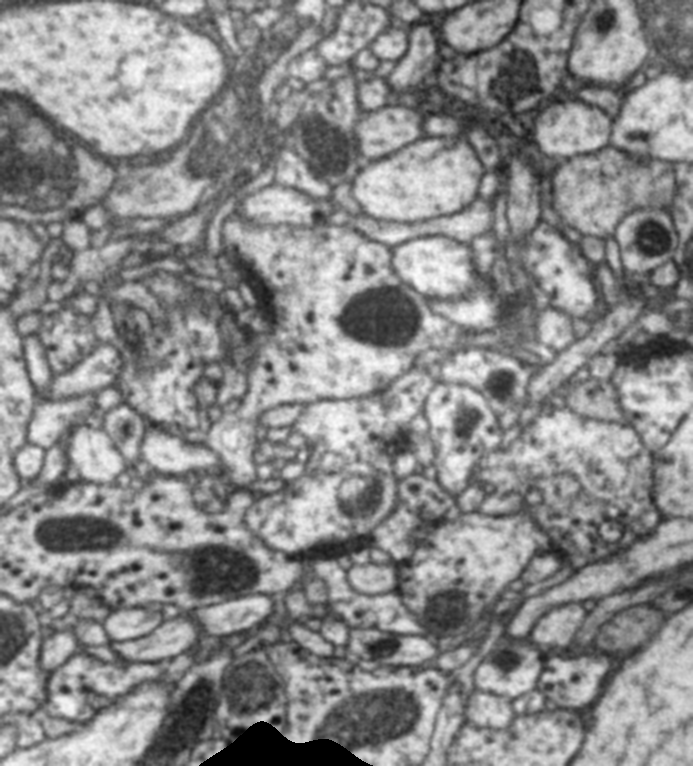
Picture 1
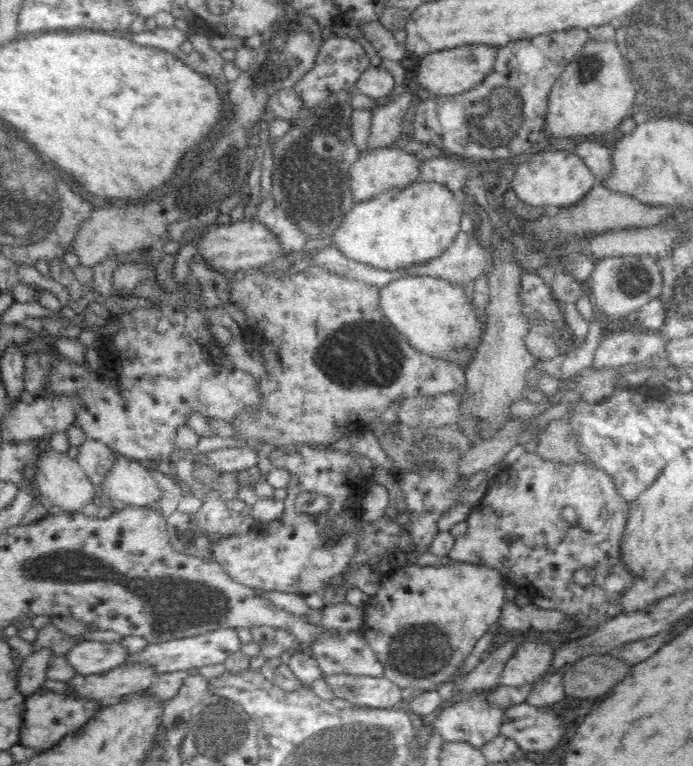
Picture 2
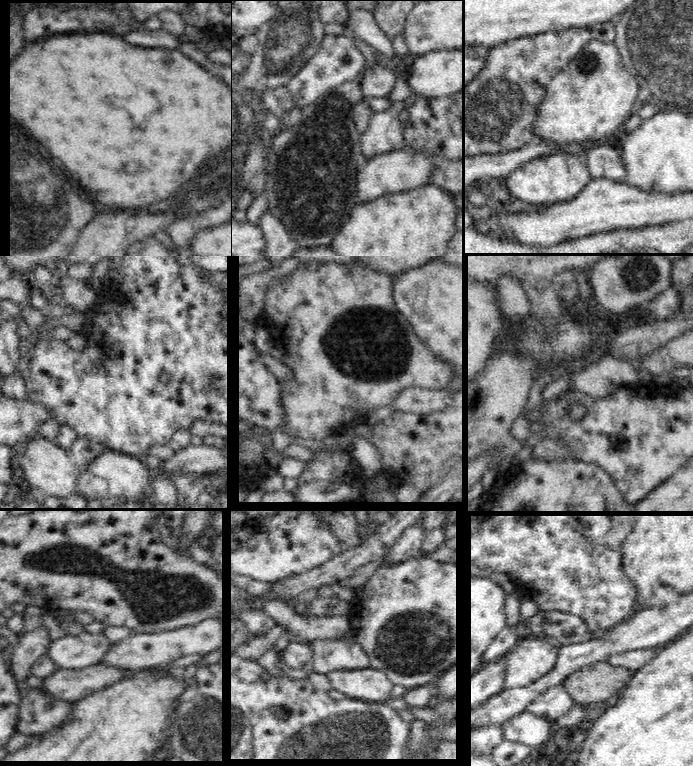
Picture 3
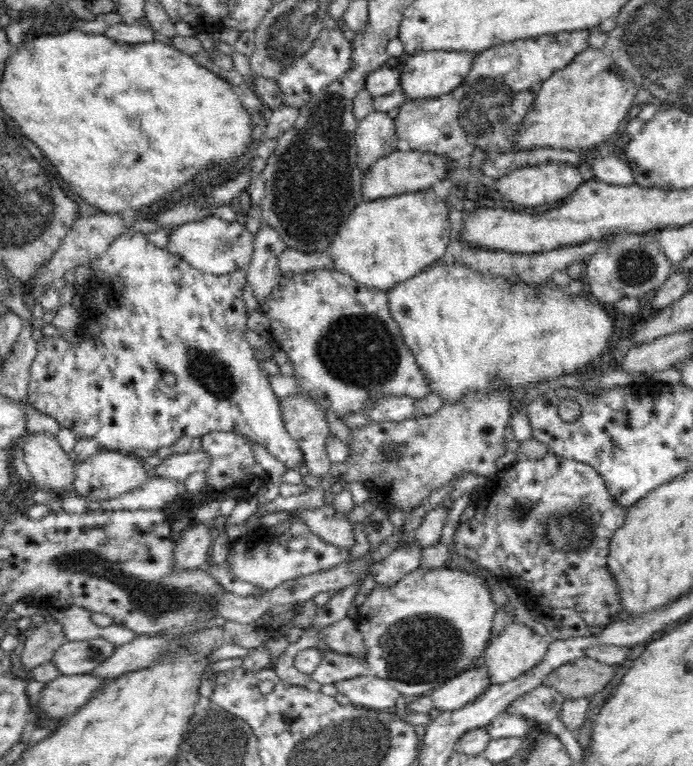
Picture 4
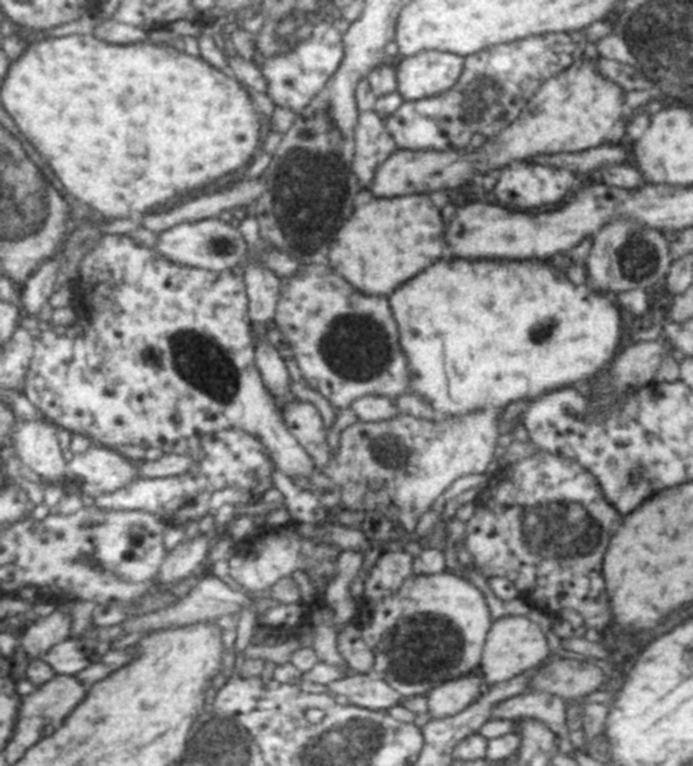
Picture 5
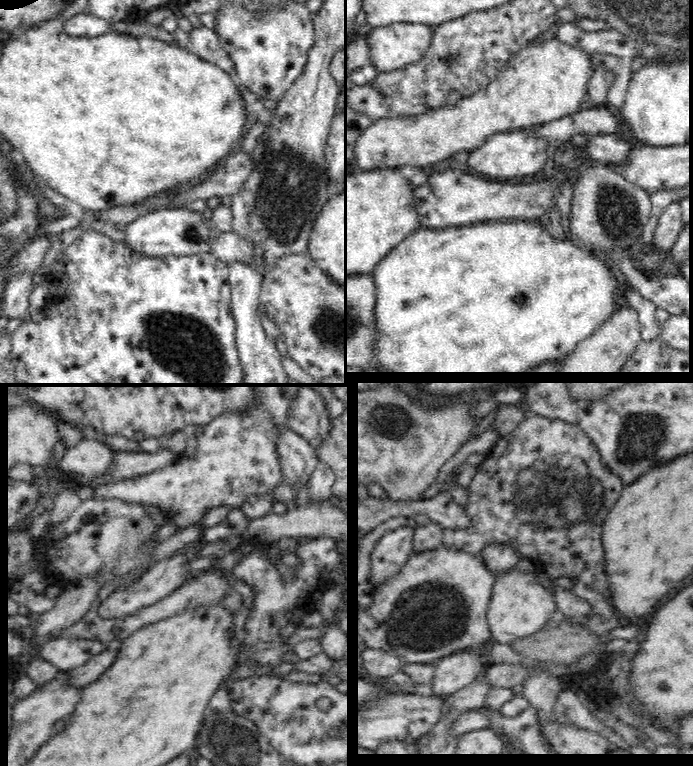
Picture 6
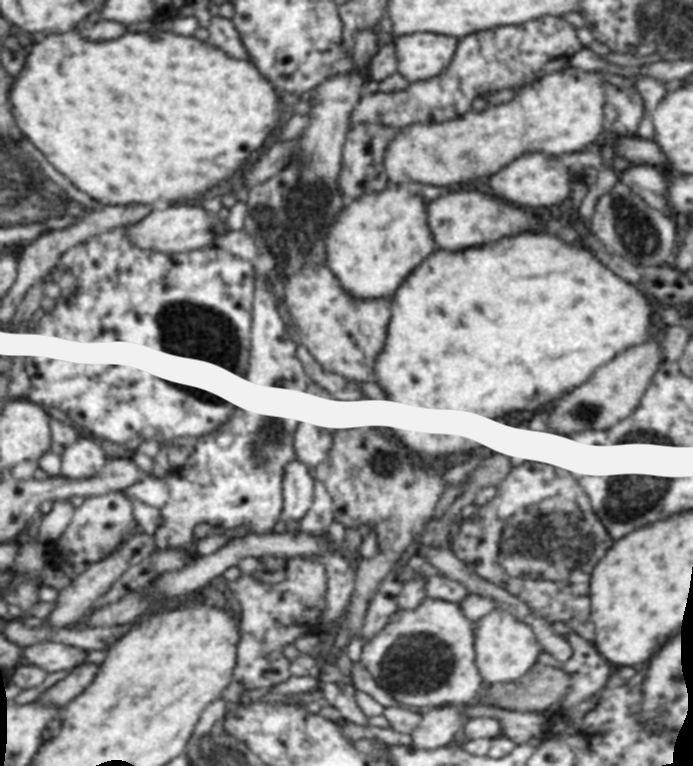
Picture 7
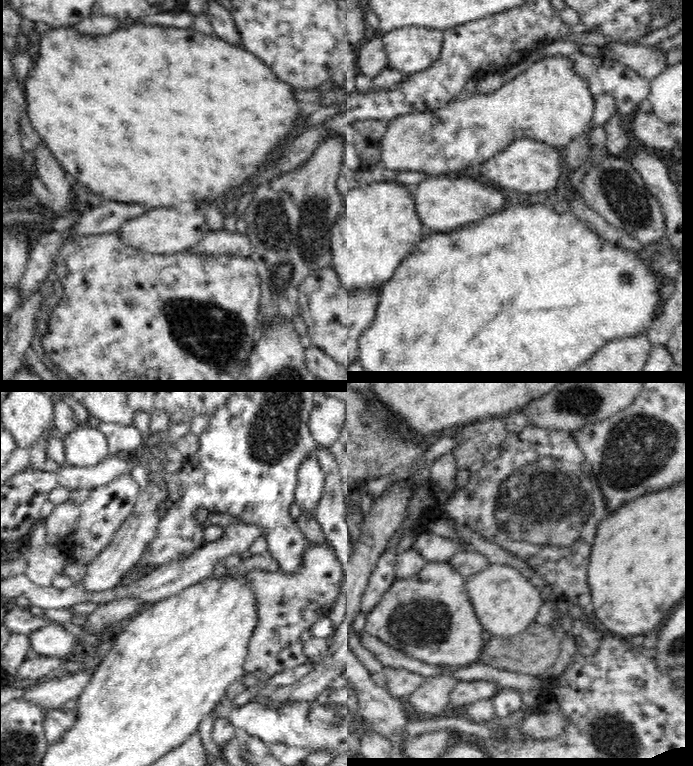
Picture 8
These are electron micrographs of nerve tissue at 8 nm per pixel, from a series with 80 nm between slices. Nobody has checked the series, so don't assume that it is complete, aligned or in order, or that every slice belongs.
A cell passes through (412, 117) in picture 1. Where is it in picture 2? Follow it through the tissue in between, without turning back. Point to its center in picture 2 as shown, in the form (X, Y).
(378, 170)

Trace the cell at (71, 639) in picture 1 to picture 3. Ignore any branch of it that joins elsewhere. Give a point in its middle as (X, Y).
(29, 648)

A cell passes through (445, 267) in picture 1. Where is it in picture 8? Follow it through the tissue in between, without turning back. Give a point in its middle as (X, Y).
(441, 356)

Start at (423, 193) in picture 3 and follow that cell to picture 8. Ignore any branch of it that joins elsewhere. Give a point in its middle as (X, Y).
(365, 234)

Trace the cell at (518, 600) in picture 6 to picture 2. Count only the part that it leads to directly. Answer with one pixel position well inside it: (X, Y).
(533, 662)

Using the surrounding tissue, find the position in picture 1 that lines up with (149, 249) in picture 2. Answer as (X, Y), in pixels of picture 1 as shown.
(167, 213)

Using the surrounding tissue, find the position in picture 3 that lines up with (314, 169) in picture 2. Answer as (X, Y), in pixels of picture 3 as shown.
(314, 170)

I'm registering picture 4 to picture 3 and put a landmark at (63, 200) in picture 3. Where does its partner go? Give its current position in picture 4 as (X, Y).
(54, 197)

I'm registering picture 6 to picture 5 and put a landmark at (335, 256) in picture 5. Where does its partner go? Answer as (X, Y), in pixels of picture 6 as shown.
(317, 240)

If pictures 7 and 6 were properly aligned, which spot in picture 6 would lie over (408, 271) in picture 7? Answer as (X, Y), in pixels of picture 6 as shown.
(387, 252)

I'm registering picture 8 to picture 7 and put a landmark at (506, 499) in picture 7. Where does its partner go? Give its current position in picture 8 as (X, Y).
(509, 460)

